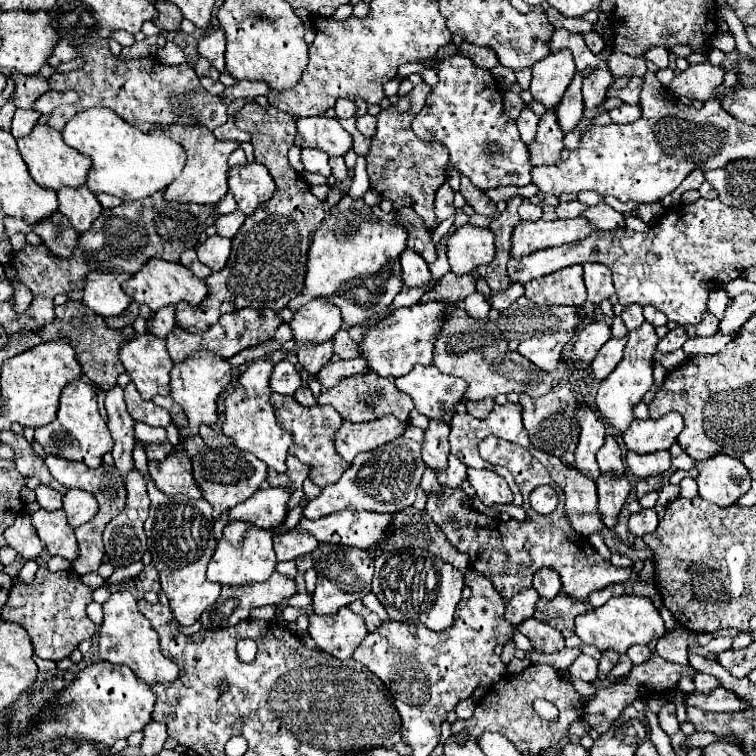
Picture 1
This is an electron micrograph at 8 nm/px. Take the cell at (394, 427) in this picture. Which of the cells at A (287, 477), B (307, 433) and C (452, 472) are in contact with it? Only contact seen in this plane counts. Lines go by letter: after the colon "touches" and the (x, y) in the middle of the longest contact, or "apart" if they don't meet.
A: apart
B: touches (335, 448)
C: apart

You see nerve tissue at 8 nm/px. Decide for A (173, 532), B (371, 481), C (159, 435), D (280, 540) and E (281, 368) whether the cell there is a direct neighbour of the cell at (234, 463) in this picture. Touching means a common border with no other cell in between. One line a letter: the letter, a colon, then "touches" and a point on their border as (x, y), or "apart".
A: touches (209, 505)
B: apart
C: apart
D: apart
E: apart

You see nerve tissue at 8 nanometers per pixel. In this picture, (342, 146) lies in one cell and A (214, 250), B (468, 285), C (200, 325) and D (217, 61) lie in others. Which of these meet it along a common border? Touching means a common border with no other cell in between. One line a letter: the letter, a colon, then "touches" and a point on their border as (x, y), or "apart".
A: apart
B: apart
C: touches (295, 132)
D: apart

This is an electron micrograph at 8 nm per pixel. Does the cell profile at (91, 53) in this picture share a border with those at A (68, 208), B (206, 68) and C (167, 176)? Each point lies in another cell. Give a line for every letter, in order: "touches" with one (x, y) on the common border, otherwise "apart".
A: apart
B: touches (195, 72)
C: touches (121, 117)

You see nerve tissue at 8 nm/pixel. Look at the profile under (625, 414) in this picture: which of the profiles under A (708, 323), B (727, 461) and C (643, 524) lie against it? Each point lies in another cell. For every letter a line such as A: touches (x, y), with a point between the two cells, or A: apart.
A: apart
B: apart
C: apart

